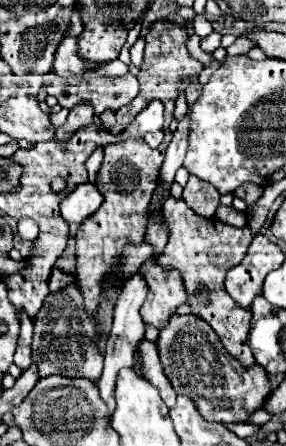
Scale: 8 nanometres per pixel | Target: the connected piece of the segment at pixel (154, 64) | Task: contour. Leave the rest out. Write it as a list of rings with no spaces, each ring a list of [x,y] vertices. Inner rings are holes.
[[[158,20],[158,24],[154,24],[154,26],[148,30],[148,34],[146,34],[144,62],[142,62],[140,74],[138,74],[140,94],[138,94],[130,104],[126,104],[124,108],[118,110],[118,120],[120,120],[120,122],[132,122],[132,118],[136,116],[136,112],[142,110],[142,108],[148,104],[148,100],[152,100],[152,98],[158,98],[158,100],[164,102],[164,106],[166,106],[166,122],[172,120],[174,108],[170,110],[168,102],[176,102],[176,98],[178,98],[176,80],[178,80],[178,78],[198,76],[198,72],[204,68],[198,60],[190,58],[190,54],[188,54],[188,50],[186,50],[186,38],[188,38],[186,28],[176,26],[176,24],[170,24],[168,20]]]

